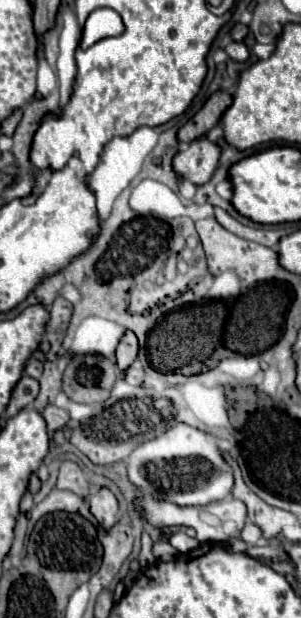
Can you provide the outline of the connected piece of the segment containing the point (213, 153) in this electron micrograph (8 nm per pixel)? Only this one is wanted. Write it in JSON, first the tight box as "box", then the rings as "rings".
{"box":[173,136,221,186],"rings":[[[201,136],[173,158],[173,168],[179,176],[189,178],[195,186],[199,186],[211,180],[219,164],[219,156],[221,148],[207,136]]]}

